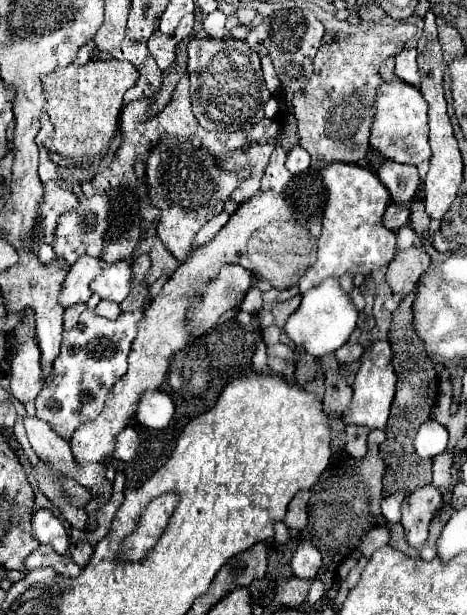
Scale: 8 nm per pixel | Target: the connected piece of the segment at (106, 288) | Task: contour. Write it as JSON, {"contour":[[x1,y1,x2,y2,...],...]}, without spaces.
{"contour":[[116,261,102,269,102,273,90,283,90,289,92,293,98,293,102,299,120,303,122,299,126,299,130,291,130,281,132,281,130,263]]}

